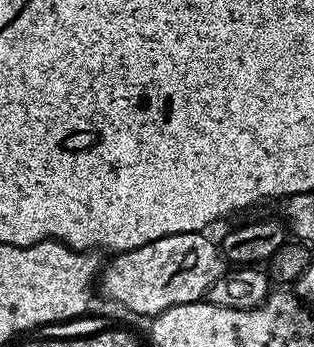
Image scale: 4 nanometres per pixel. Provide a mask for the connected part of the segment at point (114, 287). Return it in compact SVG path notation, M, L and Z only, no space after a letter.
M200 230L159 235L155 241L140 243L130 251L119 251L99 275L99 291L137 315L152 317L175 305L200 303L227 270L227 260L216 242Z

